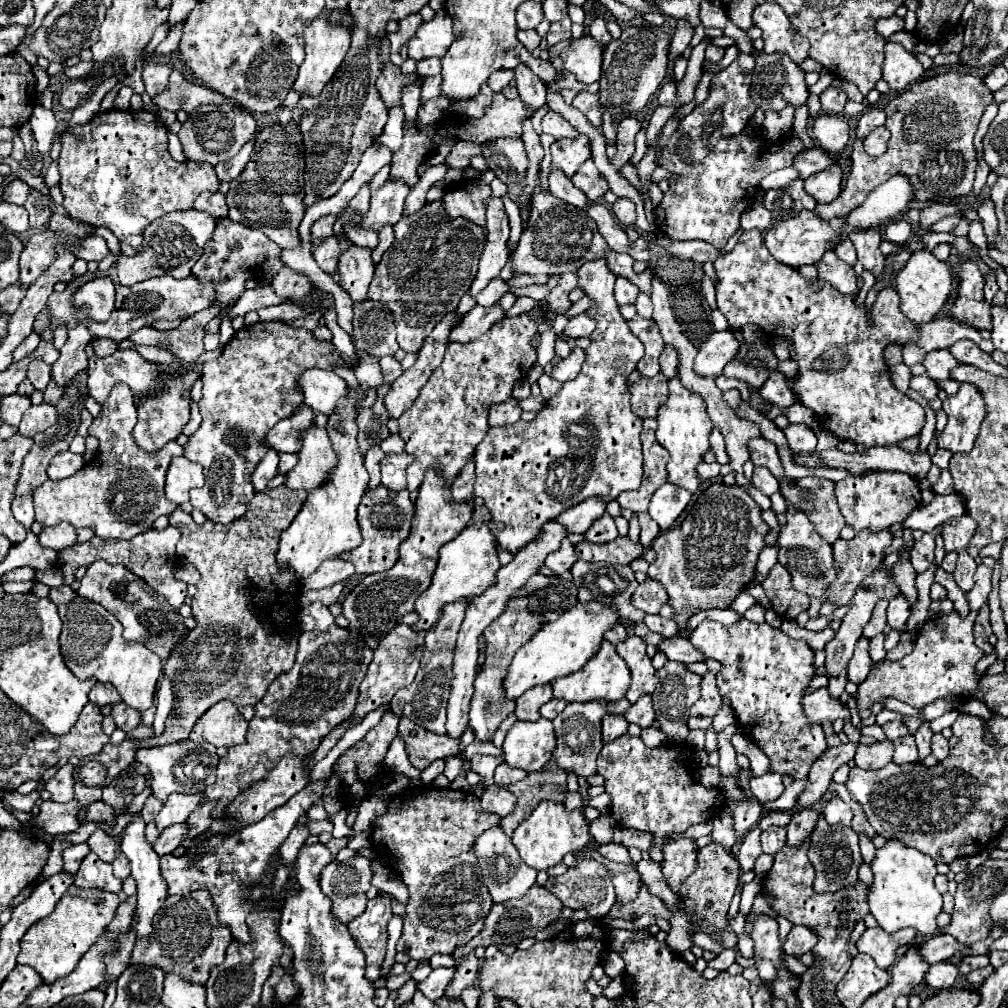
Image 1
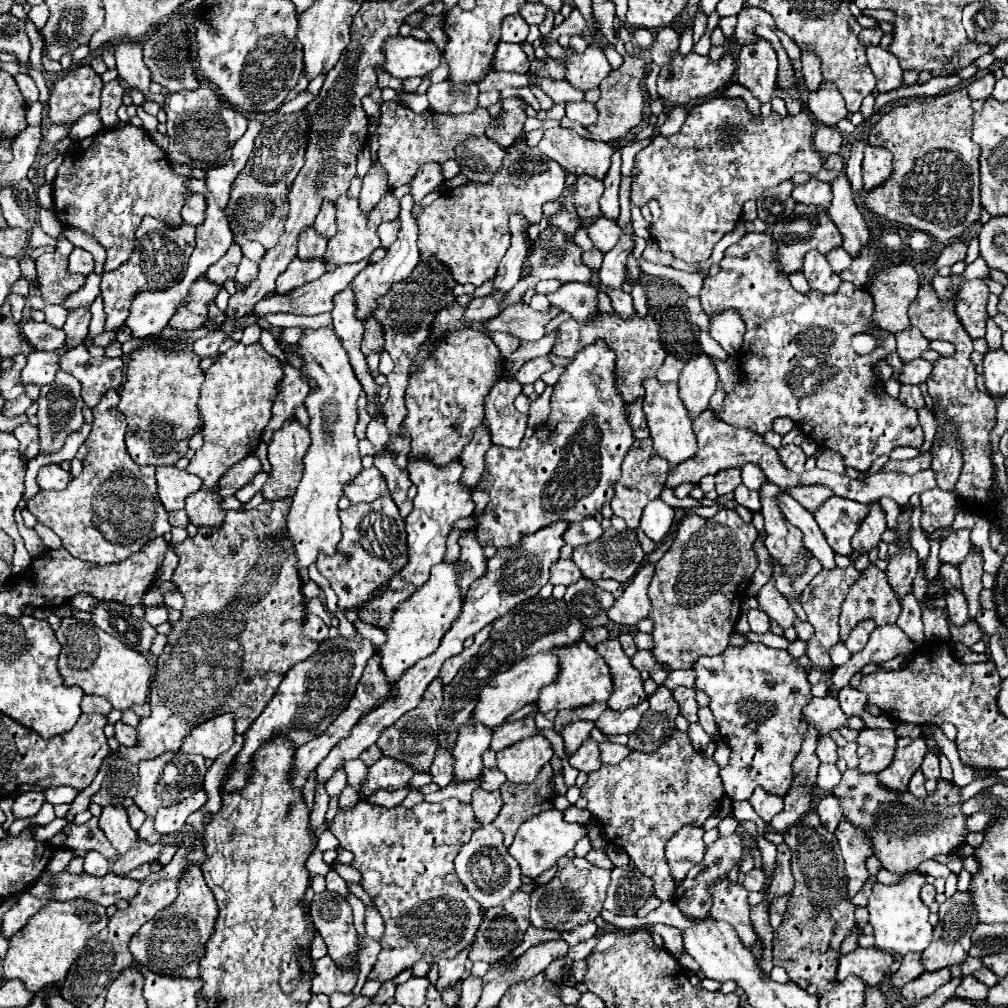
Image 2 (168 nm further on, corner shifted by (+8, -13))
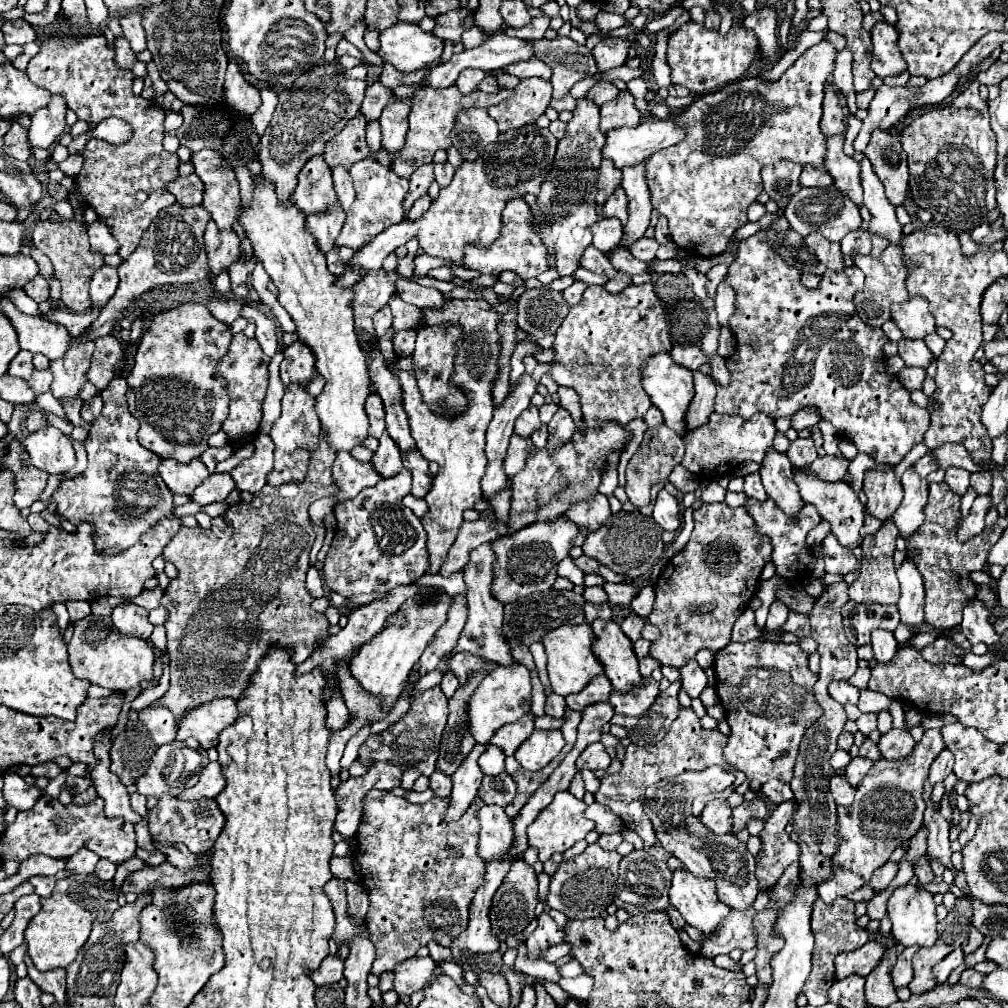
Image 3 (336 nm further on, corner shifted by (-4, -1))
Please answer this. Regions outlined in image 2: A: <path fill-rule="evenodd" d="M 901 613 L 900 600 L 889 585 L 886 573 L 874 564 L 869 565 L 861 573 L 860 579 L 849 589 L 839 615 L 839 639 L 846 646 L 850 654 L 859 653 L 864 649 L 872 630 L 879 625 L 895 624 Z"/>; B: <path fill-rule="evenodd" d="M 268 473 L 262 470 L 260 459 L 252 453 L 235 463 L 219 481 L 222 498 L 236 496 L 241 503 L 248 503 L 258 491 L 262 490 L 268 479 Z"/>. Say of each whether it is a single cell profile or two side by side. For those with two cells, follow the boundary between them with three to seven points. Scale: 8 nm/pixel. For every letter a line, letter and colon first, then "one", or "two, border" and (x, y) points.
A: two, border (878, 624), (871, 618), (862, 620), (844, 638), (844, 642)
B: two, border (262, 471), (259, 471), (234, 494)

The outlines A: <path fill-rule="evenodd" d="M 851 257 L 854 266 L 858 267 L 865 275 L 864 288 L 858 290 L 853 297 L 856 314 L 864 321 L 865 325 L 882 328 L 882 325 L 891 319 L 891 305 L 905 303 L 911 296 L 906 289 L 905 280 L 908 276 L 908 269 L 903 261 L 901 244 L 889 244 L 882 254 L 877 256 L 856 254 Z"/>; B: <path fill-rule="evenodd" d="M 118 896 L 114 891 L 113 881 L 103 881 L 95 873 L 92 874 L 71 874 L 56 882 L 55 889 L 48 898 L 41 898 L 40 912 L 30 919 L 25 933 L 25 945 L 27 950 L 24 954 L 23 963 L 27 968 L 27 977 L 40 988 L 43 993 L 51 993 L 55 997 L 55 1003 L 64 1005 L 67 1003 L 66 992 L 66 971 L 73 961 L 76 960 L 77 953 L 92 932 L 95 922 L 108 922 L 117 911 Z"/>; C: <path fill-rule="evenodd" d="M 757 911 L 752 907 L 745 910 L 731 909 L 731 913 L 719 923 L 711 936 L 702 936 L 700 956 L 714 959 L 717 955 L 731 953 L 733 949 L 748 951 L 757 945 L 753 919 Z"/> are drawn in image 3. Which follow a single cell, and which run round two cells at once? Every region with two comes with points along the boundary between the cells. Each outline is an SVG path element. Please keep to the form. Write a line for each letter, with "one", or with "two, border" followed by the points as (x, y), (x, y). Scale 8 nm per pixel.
A: one
B: two, border (26, 952), (33, 964), (40, 970), (52, 970), (56, 967), (64, 968)
C: one

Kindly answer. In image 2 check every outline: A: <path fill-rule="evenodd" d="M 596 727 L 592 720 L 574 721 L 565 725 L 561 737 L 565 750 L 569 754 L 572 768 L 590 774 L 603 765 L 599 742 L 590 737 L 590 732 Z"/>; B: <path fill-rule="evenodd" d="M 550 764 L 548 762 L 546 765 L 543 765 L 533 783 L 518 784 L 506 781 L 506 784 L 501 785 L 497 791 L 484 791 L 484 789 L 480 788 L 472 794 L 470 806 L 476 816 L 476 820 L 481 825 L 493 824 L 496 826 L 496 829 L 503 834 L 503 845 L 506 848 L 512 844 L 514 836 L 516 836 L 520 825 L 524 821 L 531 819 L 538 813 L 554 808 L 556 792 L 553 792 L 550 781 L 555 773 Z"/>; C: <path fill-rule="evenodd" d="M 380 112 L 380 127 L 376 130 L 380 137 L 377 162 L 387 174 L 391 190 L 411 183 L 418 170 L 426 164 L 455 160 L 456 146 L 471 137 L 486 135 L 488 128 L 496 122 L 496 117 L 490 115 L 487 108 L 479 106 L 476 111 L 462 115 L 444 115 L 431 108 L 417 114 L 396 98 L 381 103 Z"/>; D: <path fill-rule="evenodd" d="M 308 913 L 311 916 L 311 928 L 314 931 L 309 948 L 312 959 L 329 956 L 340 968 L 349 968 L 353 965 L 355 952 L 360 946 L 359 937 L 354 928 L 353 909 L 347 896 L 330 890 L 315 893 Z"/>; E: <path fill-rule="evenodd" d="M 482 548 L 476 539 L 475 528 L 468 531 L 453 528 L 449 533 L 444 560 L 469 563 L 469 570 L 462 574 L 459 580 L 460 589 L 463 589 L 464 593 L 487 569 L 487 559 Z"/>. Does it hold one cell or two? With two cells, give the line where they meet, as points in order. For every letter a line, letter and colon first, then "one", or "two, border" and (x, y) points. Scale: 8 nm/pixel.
A: two, border (589, 737), (578, 747), (569, 755)
B: two, border (499, 790), (502, 806), (492, 821), (493, 823)
C: one
D: two, border (312, 924), (325, 945), (327, 955)
E: two, border (468, 531), (458, 539), (460, 547), (459, 559)

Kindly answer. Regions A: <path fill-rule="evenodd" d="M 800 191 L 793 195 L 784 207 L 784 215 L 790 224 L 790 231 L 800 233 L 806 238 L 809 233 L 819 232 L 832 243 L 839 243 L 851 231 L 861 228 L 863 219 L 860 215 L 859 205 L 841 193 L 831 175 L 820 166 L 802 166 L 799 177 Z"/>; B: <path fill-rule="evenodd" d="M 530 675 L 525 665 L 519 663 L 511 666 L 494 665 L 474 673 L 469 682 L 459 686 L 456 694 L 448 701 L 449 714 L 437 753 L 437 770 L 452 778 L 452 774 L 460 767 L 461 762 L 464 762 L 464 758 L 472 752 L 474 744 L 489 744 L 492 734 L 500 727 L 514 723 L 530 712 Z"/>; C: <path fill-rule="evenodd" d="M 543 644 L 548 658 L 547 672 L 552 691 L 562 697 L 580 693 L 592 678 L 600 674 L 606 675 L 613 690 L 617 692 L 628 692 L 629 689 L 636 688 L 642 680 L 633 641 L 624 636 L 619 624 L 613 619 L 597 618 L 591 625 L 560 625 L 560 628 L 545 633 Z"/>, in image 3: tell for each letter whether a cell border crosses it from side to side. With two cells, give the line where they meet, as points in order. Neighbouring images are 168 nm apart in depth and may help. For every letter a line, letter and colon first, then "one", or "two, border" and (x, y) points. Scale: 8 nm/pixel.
A: two, border (832, 186), (816, 187), (801, 187)
B: two, border (492, 667), (466, 701), (467, 730), (476, 743)
C: two, border (590, 625), (589, 627), (593, 635), (591, 642), (592, 652), (602, 665), (603, 673)

